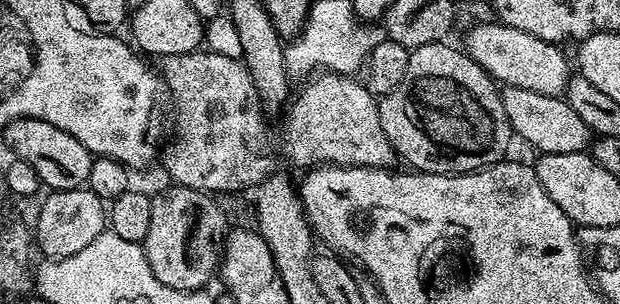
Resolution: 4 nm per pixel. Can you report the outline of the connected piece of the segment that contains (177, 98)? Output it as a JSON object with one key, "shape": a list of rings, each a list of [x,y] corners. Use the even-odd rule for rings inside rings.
{"shape":[[[199,49],[197,51],[189,51],[183,55],[165,56],[166,75],[164,71],[164,87],[170,90],[170,95],[174,98],[174,107],[178,110],[178,116],[174,119],[174,144],[166,151],[162,163],[166,166],[166,171],[171,175],[173,182],[179,187],[187,187],[188,189],[196,189],[197,191],[205,191],[207,193],[219,193],[218,191],[242,191],[245,187],[249,189],[257,188],[258,184],[275,170],[274,159],[270,155],[266,155],[266,123],[262,120],[264,116],[263,108],[260,106],[257,91],[254,90],[254,82],[248,73],[246,64],[241,59],[233,59],[232,57],[224,57],[224,53],[216,53],[209,49]]]}

